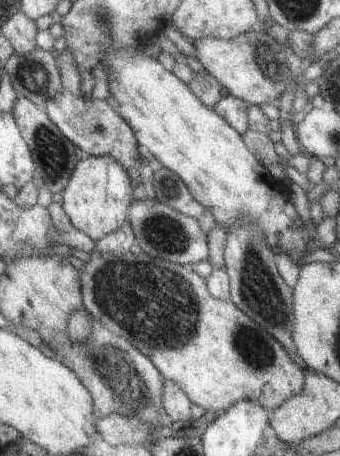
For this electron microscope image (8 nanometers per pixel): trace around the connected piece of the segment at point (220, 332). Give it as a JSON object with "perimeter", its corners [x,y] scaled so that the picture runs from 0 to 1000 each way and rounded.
{"perimeter":[[[276,548],[271,568],[253,577],[247,592],[238,592],[244,603],[244,649],[250,651],[253,678],[265,682],[268,691],[297,706],[309,708],[315,719],[324,719],[341,735],[382,743],[412,770],[424,770],[429,779],[441,779],[441,787],[453,787],[453,796],[465,809],[485,822],[494,833],[521,840],[541,857],[565,873],[565,879],[606,899],[624,899],[635,906],[668,904],[691,884],[706,877],[744,879],[776,890],[782,897],[809,899],[847,875],[862,873],[868,866],[885,864],[900,849],[903,827],[909,814],[888,809],[841,765],[841,759],[812,743],[779,717],[771,717],[756,702],[741,700],[735,691],[700,669],[674,658],[650,658],[635,651],[615,636],[615,614],[594,607],[582,596],[500,570],[479,570],[476,566],[453,564],[435,553],[418,553],[409,559],[394,559],[382,548],[371,559],[344,561],[326,555],[288,553]]]}

